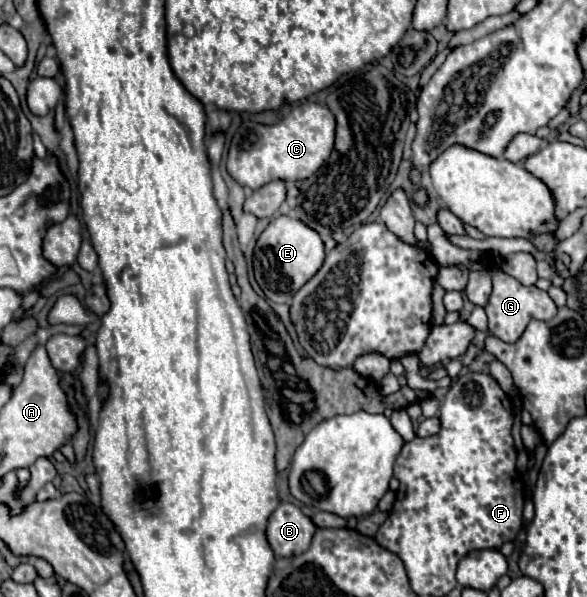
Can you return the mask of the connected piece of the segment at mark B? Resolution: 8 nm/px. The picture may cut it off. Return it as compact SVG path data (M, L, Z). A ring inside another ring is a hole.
M282 502L268 520L266 536L276 556L296 556L310 548L314 532L314 522L298 506Z

